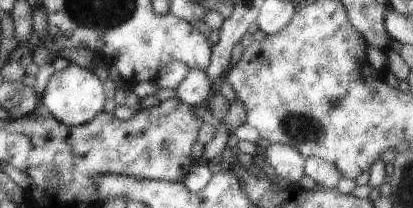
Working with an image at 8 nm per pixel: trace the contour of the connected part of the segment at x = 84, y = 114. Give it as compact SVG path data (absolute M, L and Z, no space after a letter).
M69 64L60 72L55 71L45 86L45 90L40 94L40 105L47 108L61 124L71 127L80 126L96 119L103 110L103 102L105 102L103 82L93 74L93 71L73 66L73 64Z

